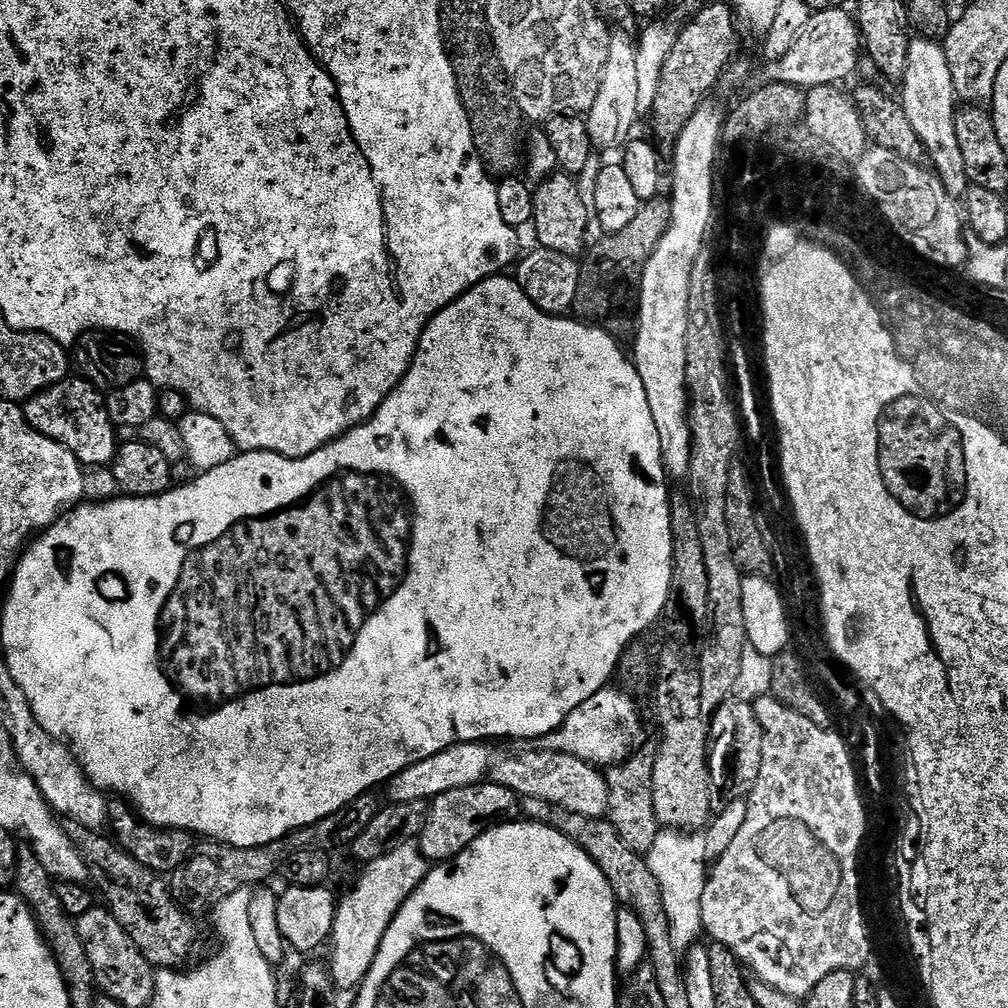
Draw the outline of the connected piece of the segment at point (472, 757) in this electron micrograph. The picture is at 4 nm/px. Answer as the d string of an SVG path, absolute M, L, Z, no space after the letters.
M466 742L455 744L438 754L430 754L430 758L422 758L406 770L392 777L386 785L387 799L391 803L418 802L419 800L431 802L436 797L446 794L450 790L458 790L462 786L474 786L481 783L489 775L494 759L489 745L484 742Z

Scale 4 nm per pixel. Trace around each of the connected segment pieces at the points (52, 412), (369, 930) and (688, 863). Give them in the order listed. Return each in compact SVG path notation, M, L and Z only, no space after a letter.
M69 378L23 401L24 416L35 432L64 444L84 466L108 466L116 459L118 428L107 414L101 389L83 378Z
M412 842L398 846L390 850L390 854L382 854L382 858L369 860L363 865L364 873L356 884L356 892L350 893L348 900L341 899L336 905L336 921L330 937L330 971L341 993L351 993L364 983L390 922L408 901L410 894L414 894L418 885L428 877L429 867L429 860Z
M662 830L654 838L654 846L646 859L662 894L662 906L670 926L670 942L681 954L688 951L702 936L702 894L710 871L706 854L706 838L700 830Z

